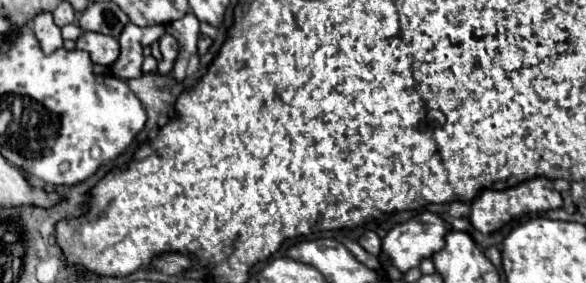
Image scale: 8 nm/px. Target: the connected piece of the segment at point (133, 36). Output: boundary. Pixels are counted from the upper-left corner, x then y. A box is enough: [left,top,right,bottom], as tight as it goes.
[112,24,164,80]

